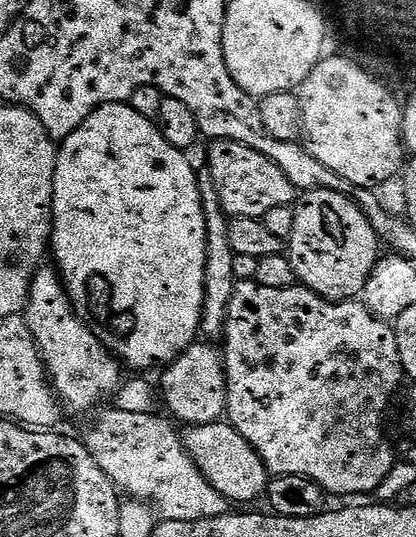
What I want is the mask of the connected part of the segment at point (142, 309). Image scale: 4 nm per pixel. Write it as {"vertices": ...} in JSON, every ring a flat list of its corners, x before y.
{"vertices":[[122,103,119,105,104,105,99,107,94,113,87,118,82,124,80,129,76,129,70,137,64,138,60,142,57,151,57,162,55,163,55,179,54,179,54,195,53,195,53,216,51,218,51,257,55,262,55,268,65,286,65,292,69,294,69,299,73,303,74,309,77,311,78,317,81,318,82,323,86,325,97,338,109,348,109,352,114,357,120,359,126,366,129,365,133,369,157,369,168,367,177,360,181,354,186,353,189,346,198,340,201,330,201,321,205,309,205,264,207,263,207,247,208,247,208,225,205,222,204,203,201,201,200,185,197,182,198,170,193,167,192,163,188,161,186,154,182,150,170,145,161,133,161,130,151,120,148,121,143,114,137,109,132,109,132,104]]}

